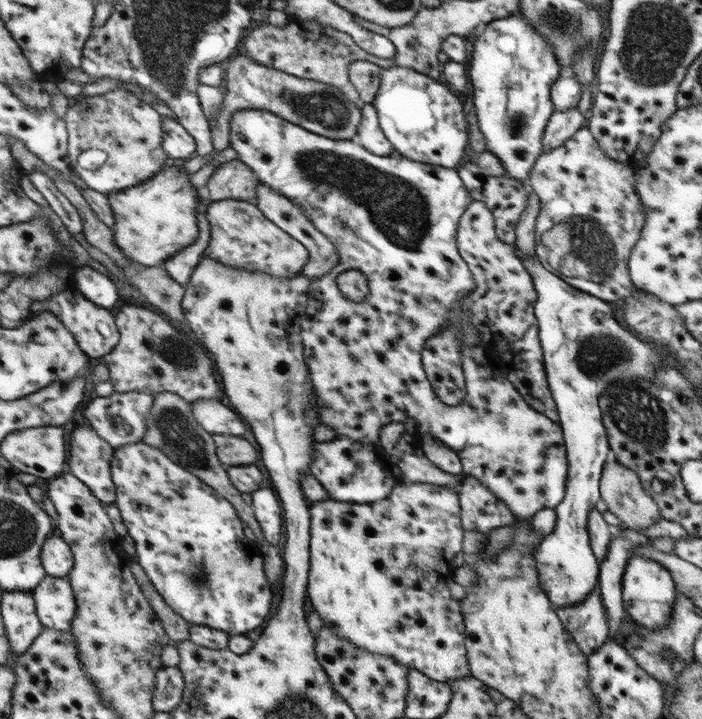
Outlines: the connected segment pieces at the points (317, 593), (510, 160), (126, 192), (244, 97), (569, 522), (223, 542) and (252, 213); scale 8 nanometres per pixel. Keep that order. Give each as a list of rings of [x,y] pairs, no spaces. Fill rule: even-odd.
[[[410,483],[395,485],[388,498],[384,500],[364,503],[345,503],[326,499],[322,501],[310,501],[311,506],[311,589],[308,590],[308,599],[312,607],[319,614],[322,622],[332,626],[337,635],[348,639],[368,653],[390,655],[399,663],[416,669],[428,678],[440,682],[450,683],[471,675],[470,663],[467,661],[466,647],[466,620],[462,620],[460,604],[450,596],[446,582],[453,580],[452,560],[462,550],[462,526],[460,526],[459,490],[448,486],[436,486],[436,484]]]
[[[520,10],[506,18],[492,21],[477,32],[470,69],[470,80],[474,87],[471,106],[477,114],[480,130],[487,140],[487,150],[500,158],[510,178],[527,184],[531,170],[542,154],[543,137],[546,136],[544,128],[547,128],[546,124],[550,124],[550,118],[556,111],[551,89],[556,80],[559,80],[559,76],[560,66],[555,47],[548,42],[548,38],[544,38],[544,34],[540,34],[538,27],[528,22],[528,18]]]
[[[172,166],[148,182],[109,194],[118,220],[116,244],[124,248],[124,254],[128,254],[130,260],[144,268],[158,266],[199,240],[202,233],[200,201],[206,193],[194,186],[192,177],[185,168]]]
[[[244,55],[236,56],[228,63],[227,67],[227,89],[228,94],[224,95],[224,107],[216,119],[212,119],[210,128],[212,128],[212,138],[216,152],[232,148],[233,121],[236,113],[240,110],[267,110],[272,114],[279,115],[280,118],[287,119],[287,122],[295,123],[297,126],[304,127],[308,131],[320,135],[327,135],[328,138],[354,138],[358,136],[359,126],[363,120],[362,104],[350,101],[340,90],[324,82],[318,82],[297,76],[286,74],[284,71],[276,70],[272,67],[264,66],[263,63],[257,62],[254,58]]]
[[[520,255],[528,274],[532,276],[538,294],[534,305],[543,351],[543,364],[552,399],[555,401],[563,430],[570,476],[567,494],[562,504],[554,508],[557,514],[554,531],[542,538],[534,554],[540,587],[555,608],[567,608],[587,601],[597,591],[600,567],[590,546],[587,529],[590,510],[602,497],[600,487],[603,470],[611,459],[610,436],[603,420],[599,398],[607,388],[628,377],[652,377],[665,365],[655,347],[626,332],[612,316],[604,299],[578,290],[558,276],[550,274],[536,257]]]
[[[145,441],[115,449],[115,459],[112,465],[116,486],[119,489],[119,500],[116,504],[121,508],[131,537],[135,539],[137,554],[142,566],[154,581],[160,594],[164,596],[167,604],[194,625],[206,625],[218,630],[225,630],[231,635],[246,635],[250,630],[260,628],[264,624],[264,618],[270,612],[270,606],[272,606],[272,590],[268,586],[268,580],[264,576],[264,565],[261,563],[263,549],[259,548],[249,536],[246,536],[246,530],[244,530],[246,526],[244,526],[243,518],[239,515],[239,510],[236,508],[235,503],[226,498],[215,487],[204,482],[199,475],[192,473],[189,468],[176,463],[174,459],[168,456],[166,451],[160,450],[158,446],[150,446]]]
[[[236,199],[212,201],[208,218],[212,223],[213,235],[205,258],[219,259],[238,270],[264,272],[276,278],[298,277],[310,260],[307,247],[283,228],[276,226],[256,202]]]

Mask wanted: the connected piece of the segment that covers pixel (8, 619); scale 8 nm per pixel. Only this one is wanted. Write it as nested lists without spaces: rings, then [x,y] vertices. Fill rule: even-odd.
[[[7,591],[3,598],[4,620],[16,657],[32,648],[46,626],[40,618],[34,591]]]

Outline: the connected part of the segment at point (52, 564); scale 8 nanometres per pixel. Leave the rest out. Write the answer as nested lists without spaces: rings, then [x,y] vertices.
[[[58,532],[43,546],[43,563],[50,575],[68,578],[76,566],[76,554],[72,544]]]

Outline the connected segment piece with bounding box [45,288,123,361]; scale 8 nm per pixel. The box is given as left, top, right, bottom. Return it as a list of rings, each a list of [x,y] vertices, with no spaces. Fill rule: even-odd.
[[[80,288],[75,289],[74,293],[69,289],[62,290],[60,294],[48,299],[45,305],[46,308],[50,308],[58,317],[63,319],[67,328],[79,339],[79,344],[83,350],[95,361],[100,357],[106,358],[122,341],[123,334],[120,331],[116,316],[107,307],[98,306],[96,302],[86,298],[80,292]]]

